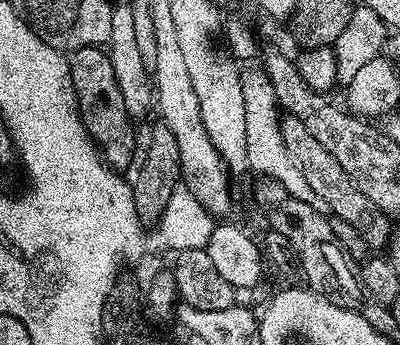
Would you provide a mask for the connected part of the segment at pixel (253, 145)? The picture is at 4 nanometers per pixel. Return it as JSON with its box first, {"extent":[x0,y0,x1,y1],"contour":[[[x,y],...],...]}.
{"extent":[241,68,327,213],"contour":[[[256,68],[241,73],[242,96],[245,101],[246,144],[244,145],[244,160],[257,173],[256,175],[278,180],[290,196],[310,204],[315,211],[325,213],[327,206],[324,200],[315,195],[313,188],[307,183],[298,164],[287,151],[283,141],[280,124],[280,107],[275,98],[274,88],[263,69]]]}

